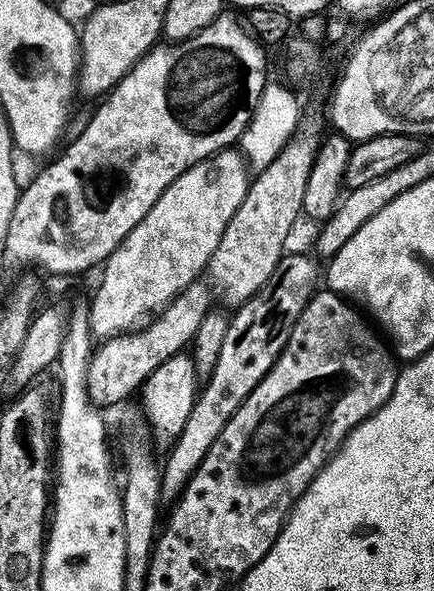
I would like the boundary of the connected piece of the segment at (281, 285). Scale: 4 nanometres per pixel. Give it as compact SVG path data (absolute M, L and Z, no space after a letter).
M284 255L270 280L251 299L238 307L230 317L228 330L223 339L215 370L198 393L183 432L172 443L169 458L162 463L160 500L171 506L181 495L183 488L202 463L219 433L226 427L230 416L241 407L243 400L261 382L274 366L290 339L290 334L302 315L303 308L313 298L321 278L320 265L312 255Z

